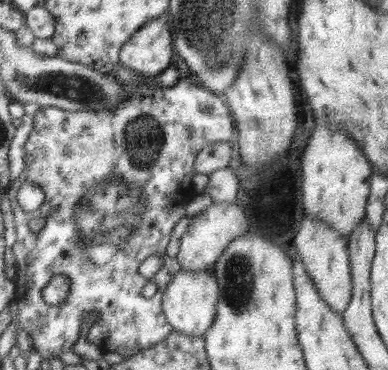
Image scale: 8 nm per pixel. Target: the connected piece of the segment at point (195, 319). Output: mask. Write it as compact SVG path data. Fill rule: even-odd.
M180 268L163 292L162 312L176 332L205 338L205 332L215 319L217 302L218 282L212 271L185 271Z

